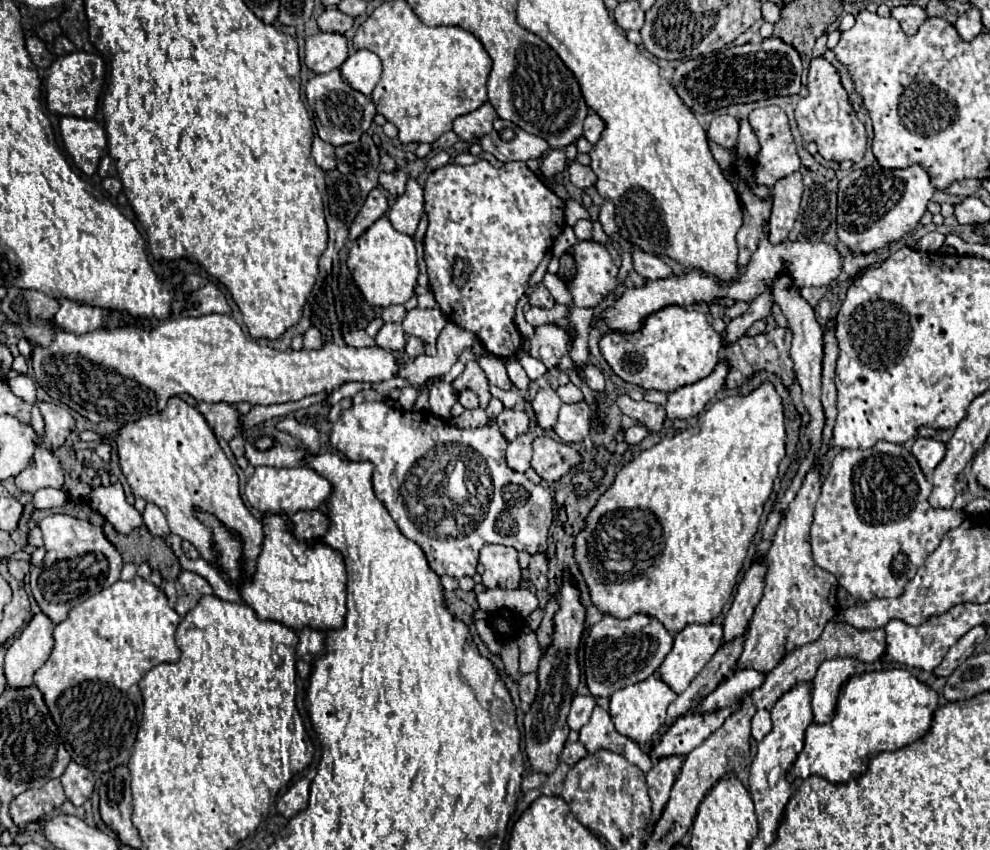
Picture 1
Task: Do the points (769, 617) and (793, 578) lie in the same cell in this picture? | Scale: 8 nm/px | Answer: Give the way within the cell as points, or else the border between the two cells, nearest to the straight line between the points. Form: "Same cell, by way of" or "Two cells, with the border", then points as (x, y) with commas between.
Same cell, by way of (770, 611), (781, 597)

